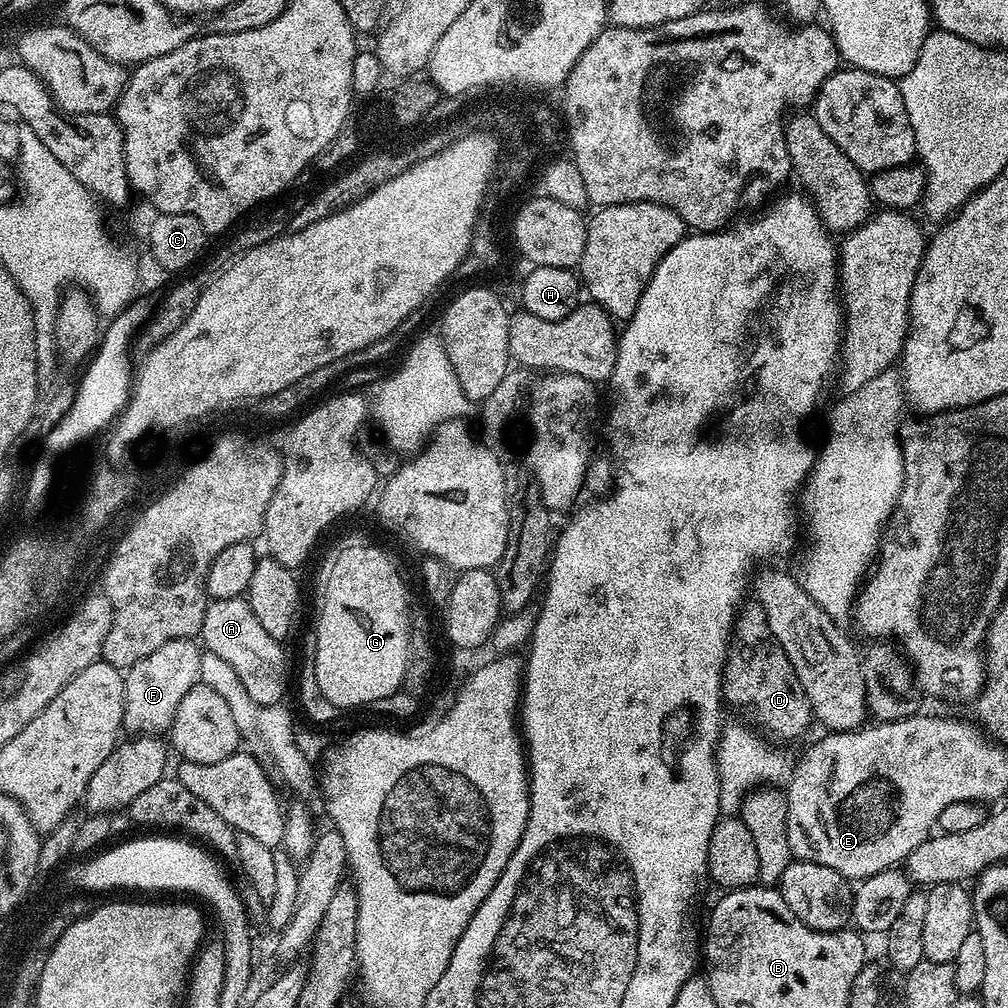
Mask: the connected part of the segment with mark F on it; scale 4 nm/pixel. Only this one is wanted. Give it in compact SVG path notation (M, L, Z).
M195 639L175 640L166 646L160 646L158 650L154 650L154 654L146 654L146 658L128 667L123 673L123 727L125 729L144 728L140 730L151 730L153 733L167 733L172 727L174 714L178 712L178 702L182 702L184 695L194 685L201 683L201 655L201 645Z

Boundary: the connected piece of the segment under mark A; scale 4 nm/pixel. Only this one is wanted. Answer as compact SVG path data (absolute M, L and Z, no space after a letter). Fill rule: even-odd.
M244 596L212 600L204 612L199 639L207 651L222 658L222 662L238 674L238 682L246 686L246 694L250 694L256 704L280 704L283 701L284 691L288 688L285 645L266 634L266 629L259 624L258 618L254 618L254 610L250 610Z

